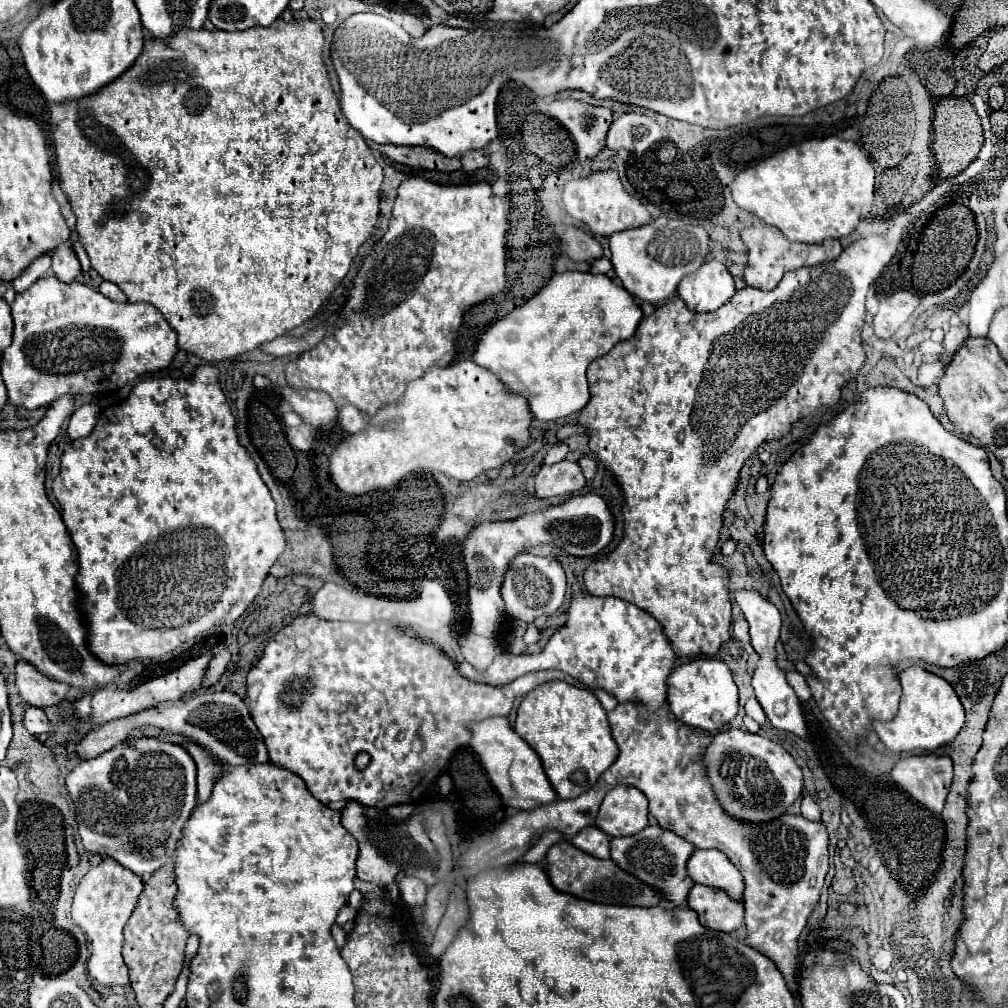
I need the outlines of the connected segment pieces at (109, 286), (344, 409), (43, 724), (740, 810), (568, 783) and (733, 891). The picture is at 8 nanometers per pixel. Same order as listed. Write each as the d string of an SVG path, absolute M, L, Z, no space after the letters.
M102 282L102 284L100 284L100 292L102 292L104 296L108 296L110 300L114 300L114 302L128 302L126 294L124 294L116 284L112 284L112 282Z
M348 404L340 406L338 418L348 434L358 434L358 432L366 430L366 426L370 424L370 416L362 414L362 410L358 410L356 406L348 406Z
M24 706L24 712L22 712L22 722L24 722L24 728L30 732L30 734L44 734L50 730L50 724L46 720L46 714L42 708L34 708L34 706Z
M730 728L714 734L704 750L704 766L718 804L740 822L776 820L802 796L802 770L794 758L780 744L748 730Z
M564 680L544 682L526 694L518 706L514 730L538 752L558 798L574 798L586 792L618 756L618 746L598 698L590 690L570 686Z
M696 848L694 854L688 858L688 874L698 884L724 888L732 898L742 898L742 874L720 850Z

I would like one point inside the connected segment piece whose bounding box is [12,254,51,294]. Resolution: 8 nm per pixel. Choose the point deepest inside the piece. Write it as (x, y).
(38, 269)

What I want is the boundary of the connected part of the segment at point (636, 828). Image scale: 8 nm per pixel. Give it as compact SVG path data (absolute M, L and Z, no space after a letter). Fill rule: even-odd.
M616 786L604 796L596 826L608 836L638 834L648 824L648 802L634 786Z

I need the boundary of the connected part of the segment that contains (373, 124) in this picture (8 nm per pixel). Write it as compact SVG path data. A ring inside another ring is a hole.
M332 62L334 70L338 74L340 80L340 108L342 114L346 116L348 124L352 128L356 128L366 140L370 142L382 142L382 144L400 144L400 146L418 146L418 144L426 144L430 148L434 148L436 152L442 154L450 154L450 130L446 130L446 126L430 126L430 122L402 122L402 118L390 114L390 110L386 110L384 102L378 102L378 98L374 98L374 94L370 94L370 90L362 90L362 86L358 86L358 78L354 78L354 74L350 74L350 70L346 70L346 66L342 66L342 62Z

